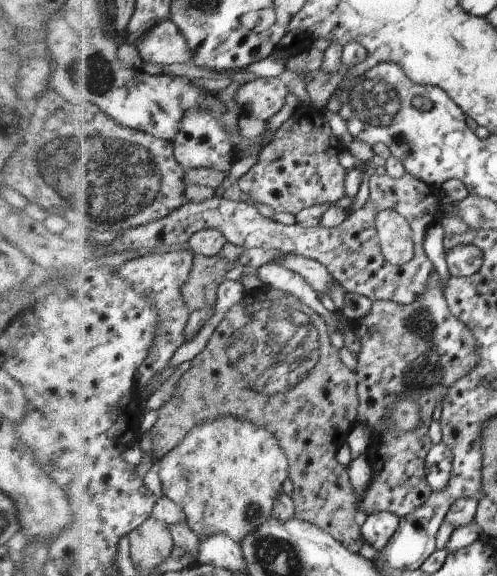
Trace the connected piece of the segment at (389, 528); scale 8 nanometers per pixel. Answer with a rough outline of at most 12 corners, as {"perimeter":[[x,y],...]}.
{"perimeter":[[391,512],[372,513],[360,522],[364,543],[385,549],[399,527]]}

